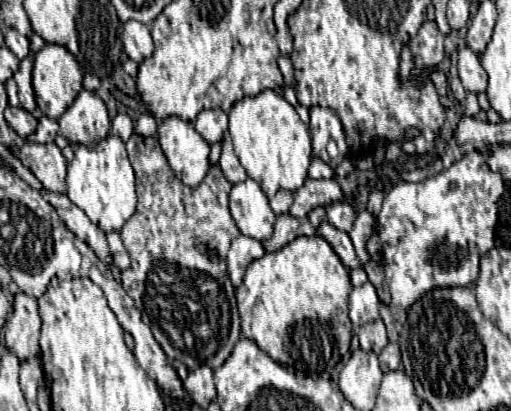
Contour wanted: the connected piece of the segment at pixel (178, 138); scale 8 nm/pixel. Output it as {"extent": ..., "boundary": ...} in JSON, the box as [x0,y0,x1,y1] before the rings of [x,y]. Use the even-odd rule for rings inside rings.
{"extent":[158,117,210,187],"boundary":[[[168,117],[158,123],[158,143],[176,179],[188,187],[202,183],[210,169],[210,145],[194,131],[192,123]]]}

